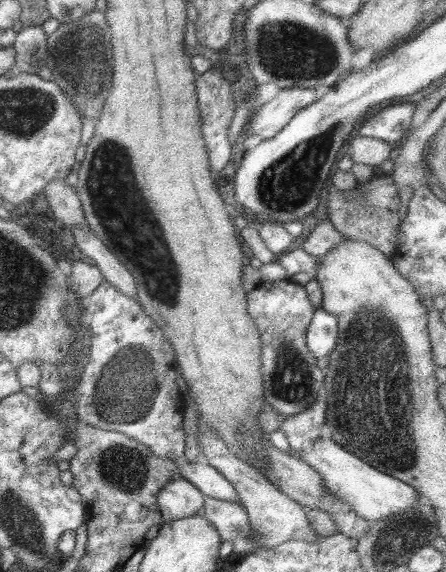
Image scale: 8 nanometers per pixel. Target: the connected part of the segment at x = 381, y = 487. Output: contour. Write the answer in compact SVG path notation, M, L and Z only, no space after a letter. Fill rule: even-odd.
M326 434L315 438L302 450L298 459L319 474L326 493L344 503L355 515L367 522L379 521L392 513L405 511L417 501L414 498L414 488L410 484L377 471L349 451L345 451Z

